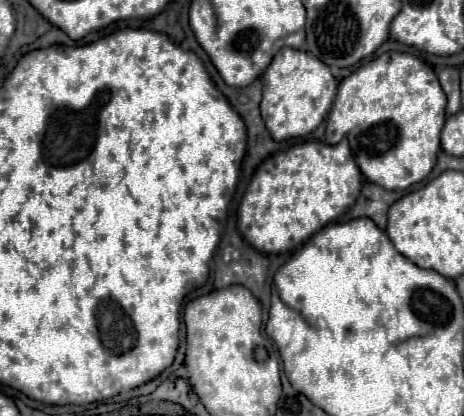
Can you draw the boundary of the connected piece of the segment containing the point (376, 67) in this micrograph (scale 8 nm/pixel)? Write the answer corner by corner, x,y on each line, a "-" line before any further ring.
386,52
372,62
362,64
354,74
340,82
338,96
325,122
325,142
338,144
342,138
348,138
352,154
370,182
386,190
406,190
422,182
436,164
440,152
440,130
446,120
444,108
446,94
426,62
408,52

